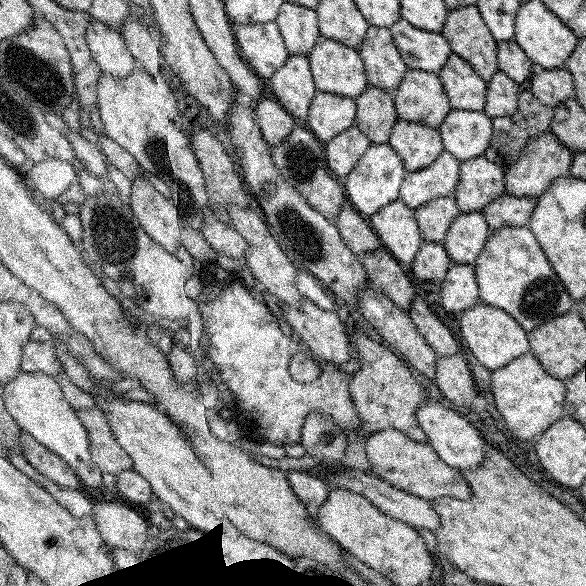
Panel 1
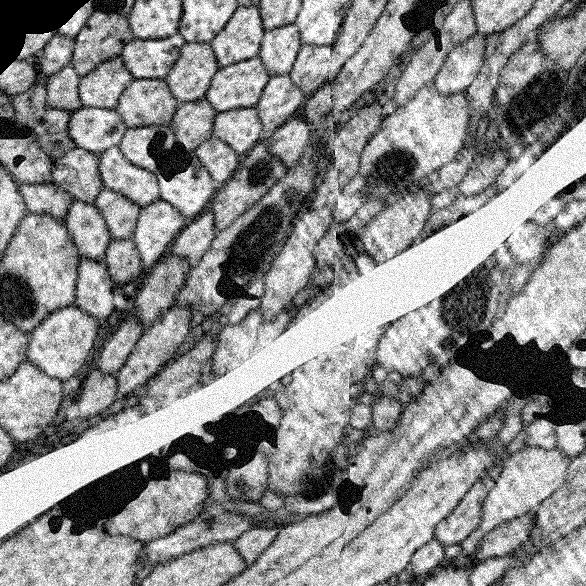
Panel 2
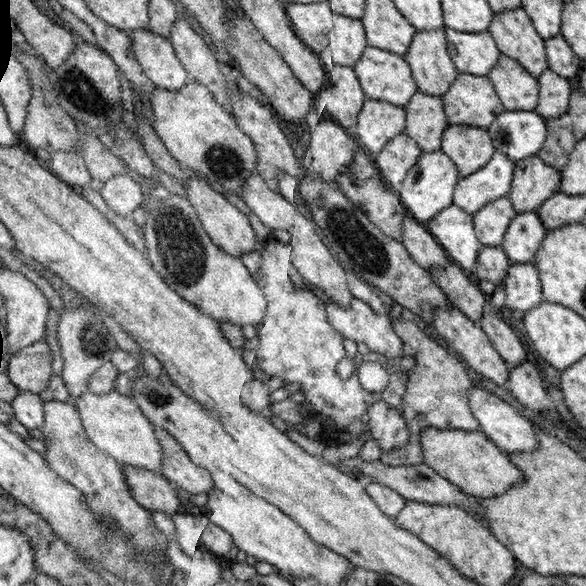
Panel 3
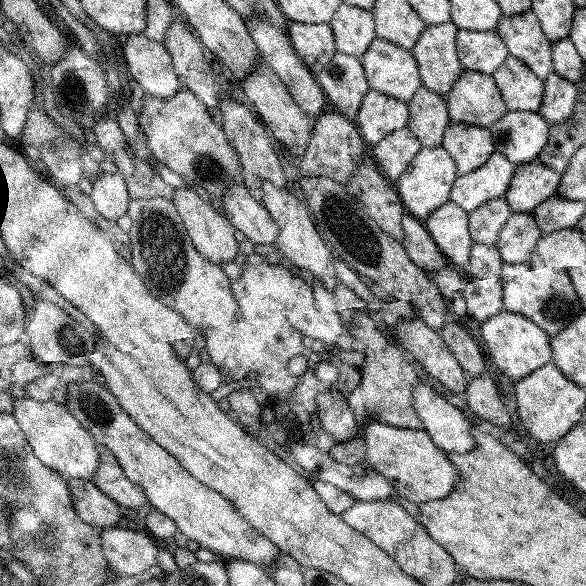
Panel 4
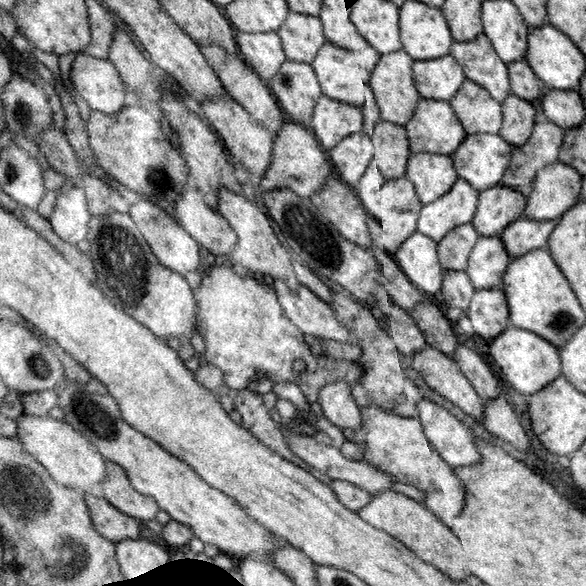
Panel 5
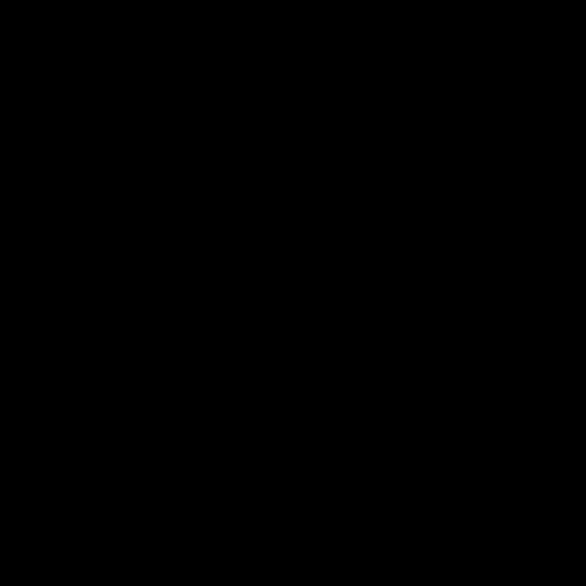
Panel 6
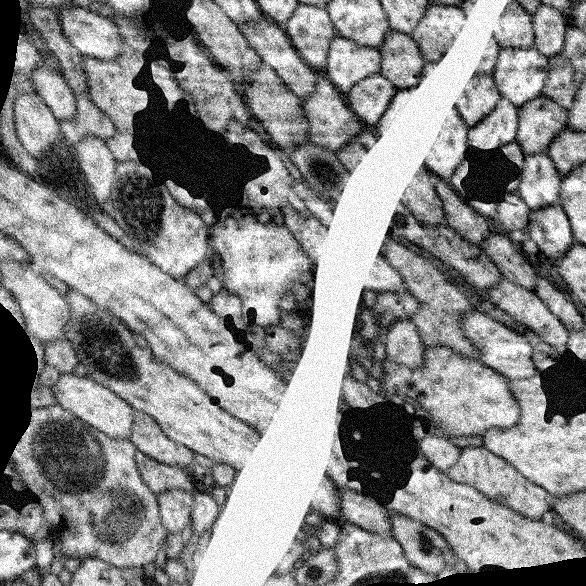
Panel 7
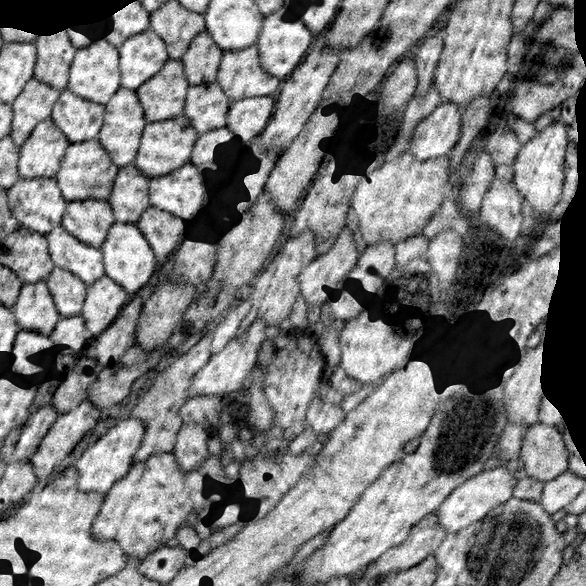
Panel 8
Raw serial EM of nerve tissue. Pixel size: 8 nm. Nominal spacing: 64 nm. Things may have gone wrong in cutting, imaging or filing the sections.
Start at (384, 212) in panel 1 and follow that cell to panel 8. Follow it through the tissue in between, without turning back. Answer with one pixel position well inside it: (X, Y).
(104, 301)

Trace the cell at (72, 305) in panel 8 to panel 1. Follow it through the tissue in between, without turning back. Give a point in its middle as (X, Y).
(433, 218)

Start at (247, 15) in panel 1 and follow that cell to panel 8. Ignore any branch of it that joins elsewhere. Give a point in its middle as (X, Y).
(240, 74)

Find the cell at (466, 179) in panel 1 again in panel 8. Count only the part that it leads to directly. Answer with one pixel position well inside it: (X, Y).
(26, 252)

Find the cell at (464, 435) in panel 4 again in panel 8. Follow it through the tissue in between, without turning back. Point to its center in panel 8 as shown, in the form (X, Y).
(100, 466)

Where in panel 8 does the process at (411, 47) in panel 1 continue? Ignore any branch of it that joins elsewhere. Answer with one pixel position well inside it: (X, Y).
(80, 120)

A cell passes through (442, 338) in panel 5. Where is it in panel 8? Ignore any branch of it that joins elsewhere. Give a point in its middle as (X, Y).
(75, 386)

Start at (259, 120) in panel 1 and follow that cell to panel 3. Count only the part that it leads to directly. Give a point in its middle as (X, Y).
(331, 152)

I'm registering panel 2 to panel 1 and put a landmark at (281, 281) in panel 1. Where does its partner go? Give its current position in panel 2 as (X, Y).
(276, 294)

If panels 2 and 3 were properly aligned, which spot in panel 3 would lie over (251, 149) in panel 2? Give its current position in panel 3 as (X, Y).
(364, 146)

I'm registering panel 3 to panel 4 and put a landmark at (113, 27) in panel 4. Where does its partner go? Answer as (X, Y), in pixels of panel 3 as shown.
(114, 20)

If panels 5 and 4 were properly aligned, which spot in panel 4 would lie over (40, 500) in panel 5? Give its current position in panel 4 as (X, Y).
(28, 480)

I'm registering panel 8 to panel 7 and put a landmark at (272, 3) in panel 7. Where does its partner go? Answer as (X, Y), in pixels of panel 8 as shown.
(256, 120)

